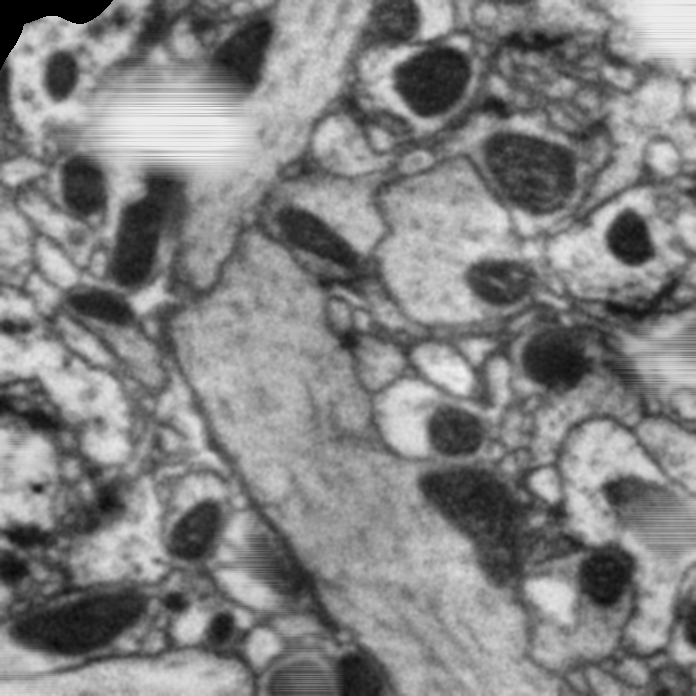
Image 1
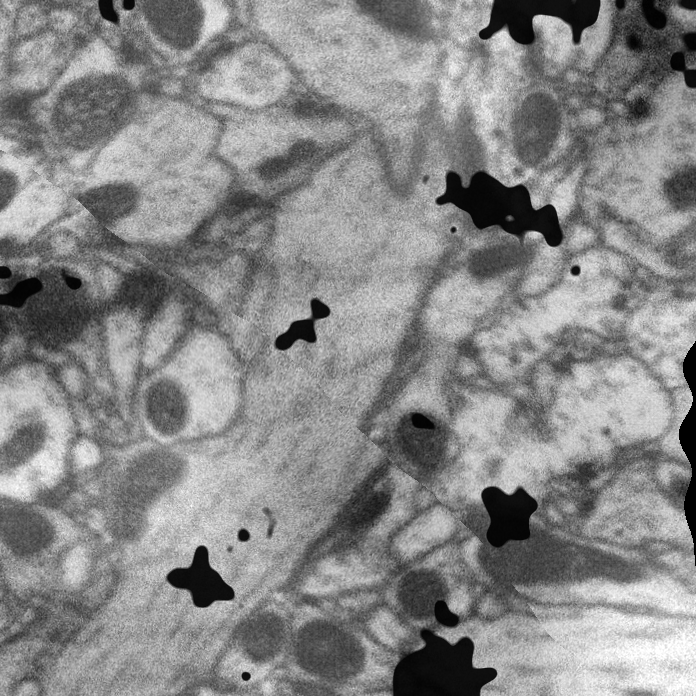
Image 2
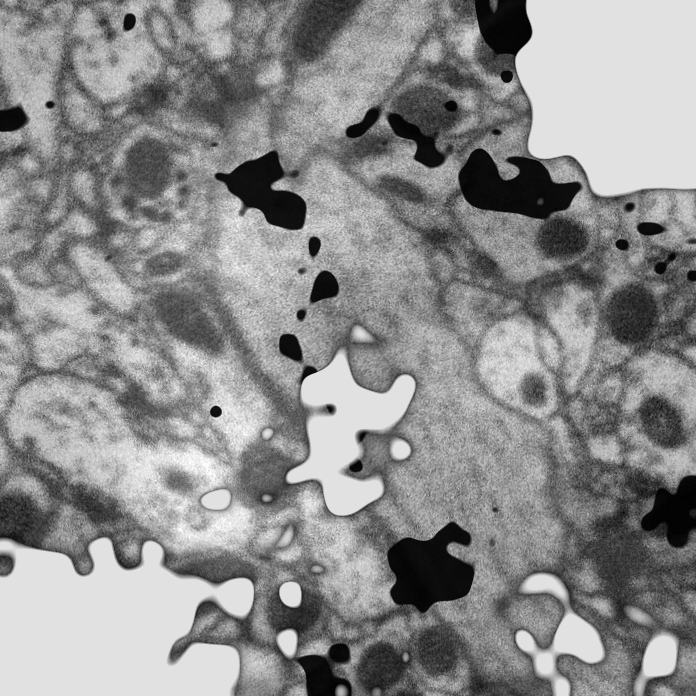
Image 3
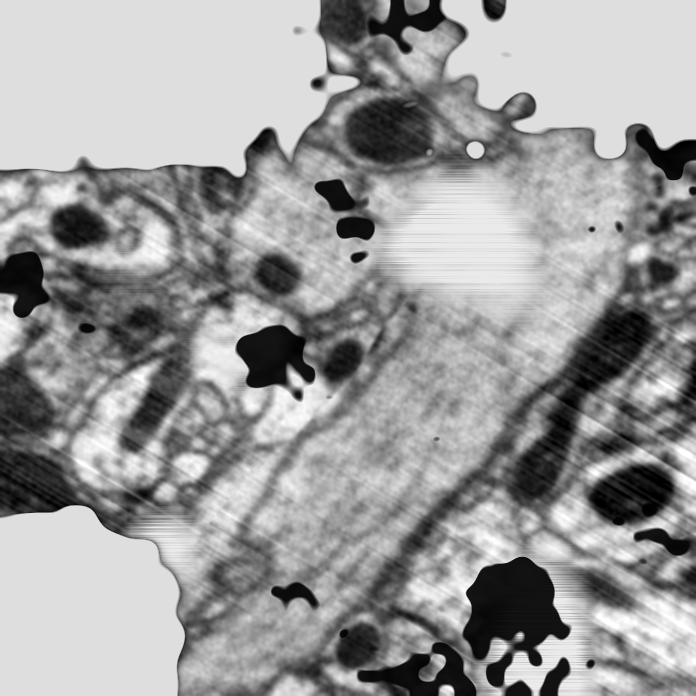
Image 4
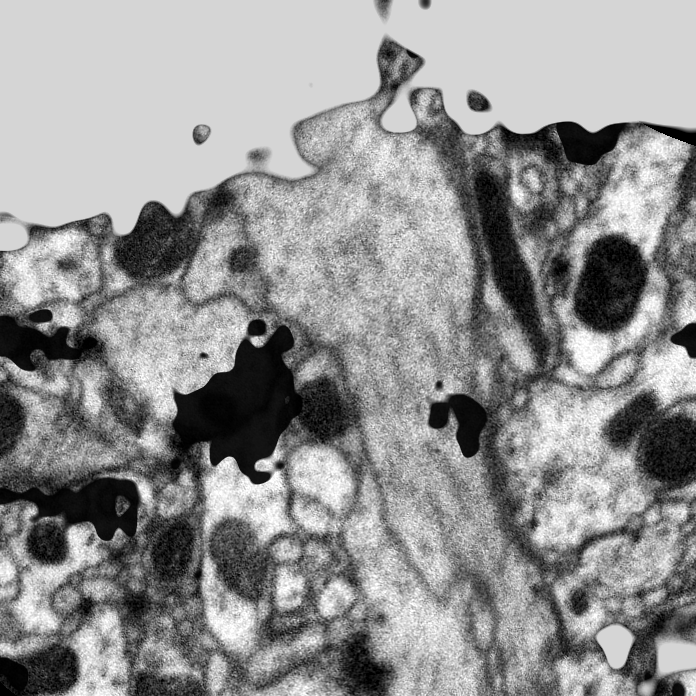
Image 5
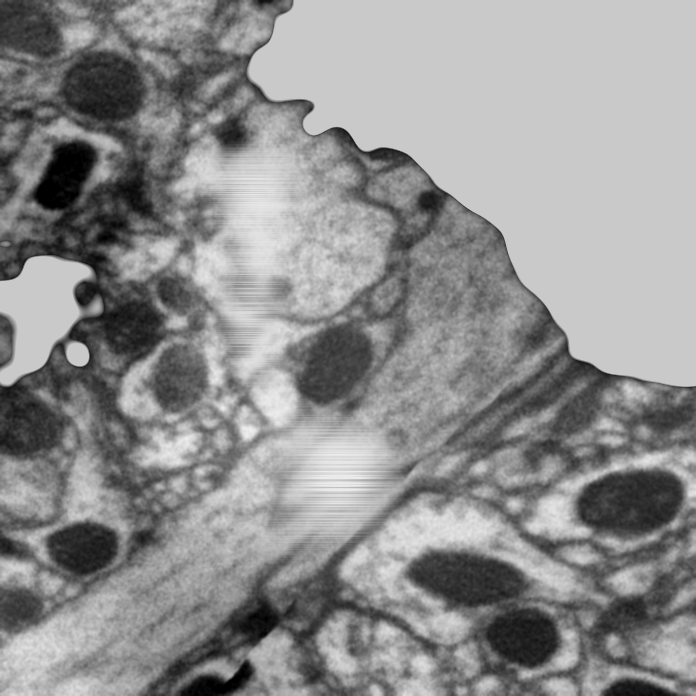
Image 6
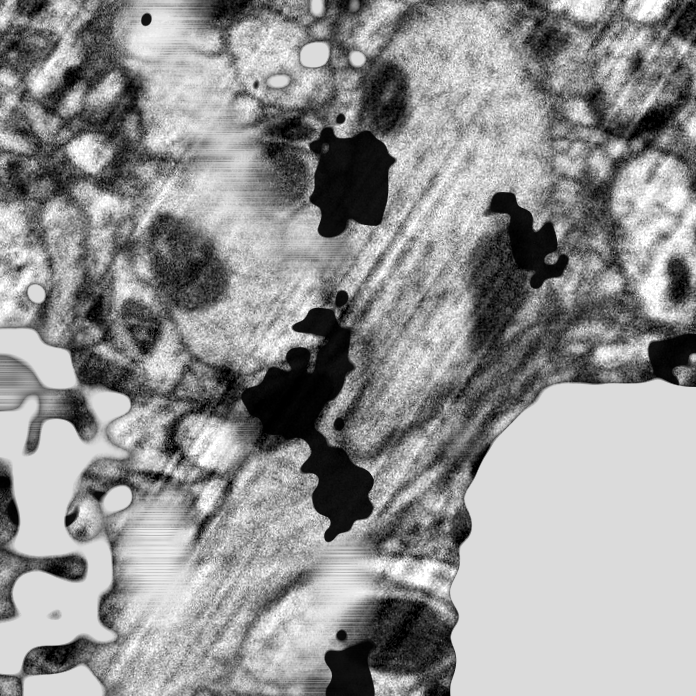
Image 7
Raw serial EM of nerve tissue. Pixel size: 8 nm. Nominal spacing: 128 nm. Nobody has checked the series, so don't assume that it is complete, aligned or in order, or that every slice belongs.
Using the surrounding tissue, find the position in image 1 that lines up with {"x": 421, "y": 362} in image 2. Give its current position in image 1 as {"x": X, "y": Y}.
{"x": 196, "y": 438}

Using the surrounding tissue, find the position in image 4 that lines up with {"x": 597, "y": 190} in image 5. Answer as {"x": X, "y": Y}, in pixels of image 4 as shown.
{"x": 695, "y": 431}

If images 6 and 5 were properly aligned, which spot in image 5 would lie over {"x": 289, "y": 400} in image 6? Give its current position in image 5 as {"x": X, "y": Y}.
{"x": 321, "y": 464}

